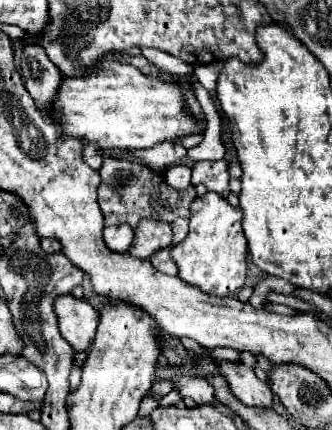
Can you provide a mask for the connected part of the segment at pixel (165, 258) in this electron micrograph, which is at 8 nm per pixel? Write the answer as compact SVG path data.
M160 249L156 251L152 257L150 257L154 269L162 271L162 273L168 273L168 275L176 275L176 265L172 263L172 257L170 257L170 251L168 249Z

